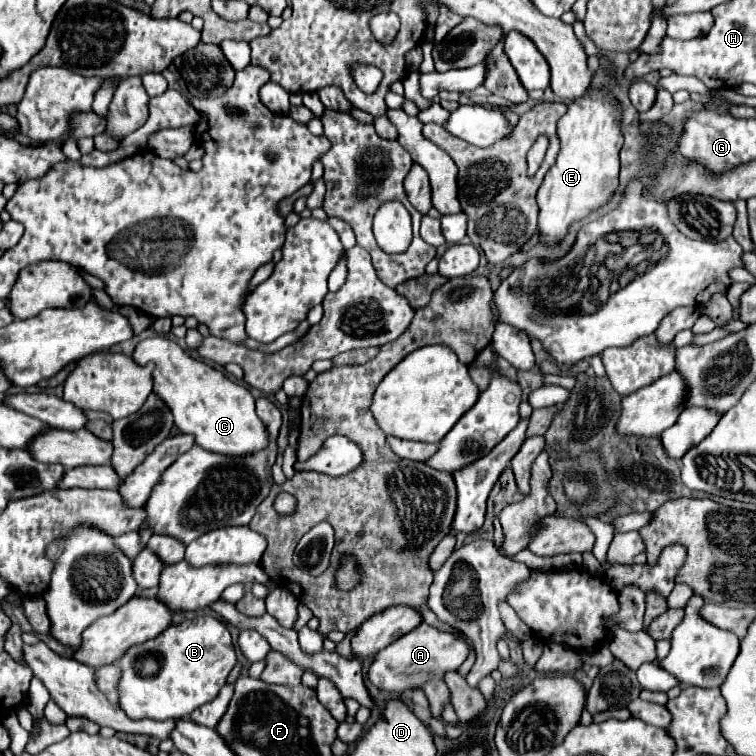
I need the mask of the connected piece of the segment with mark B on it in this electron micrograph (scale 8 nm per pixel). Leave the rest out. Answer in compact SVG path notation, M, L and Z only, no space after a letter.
M195 616L173 624L167 632L131 646L119 660L119 706L129 718L189 718L201 704L213 700L235 666L235 648L225 624L213 616Z

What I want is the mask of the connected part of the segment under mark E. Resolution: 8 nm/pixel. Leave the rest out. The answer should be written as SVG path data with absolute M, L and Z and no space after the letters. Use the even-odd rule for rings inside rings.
M591 88L569 106L567 114L557 124L561 148L537 192L537 232L541 244L557 246L573 222L605 206L619 188L619 150L623 146L623 136L617 126L619 108L603 96L603 92Z

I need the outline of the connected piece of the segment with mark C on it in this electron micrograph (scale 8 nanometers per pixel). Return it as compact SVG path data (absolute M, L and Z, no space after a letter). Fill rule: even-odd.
M163 336L141 340L131 358L139 366L153 364L153 392L169 406L179 432L193 434L199 446L229 456L251 454L265 448L267 430L255 414L255 398L245 386L233 382L199 358L185 354L175 340Z

